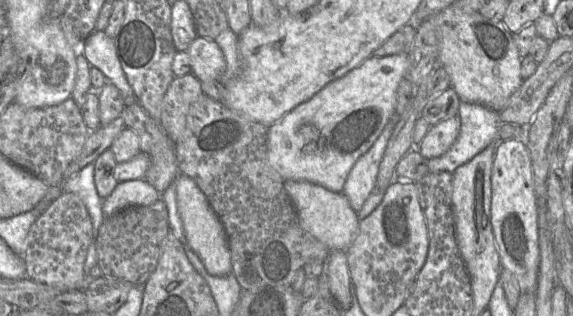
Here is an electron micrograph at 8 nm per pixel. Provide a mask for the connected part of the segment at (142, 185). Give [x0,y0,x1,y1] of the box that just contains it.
[102,179,160,217]

